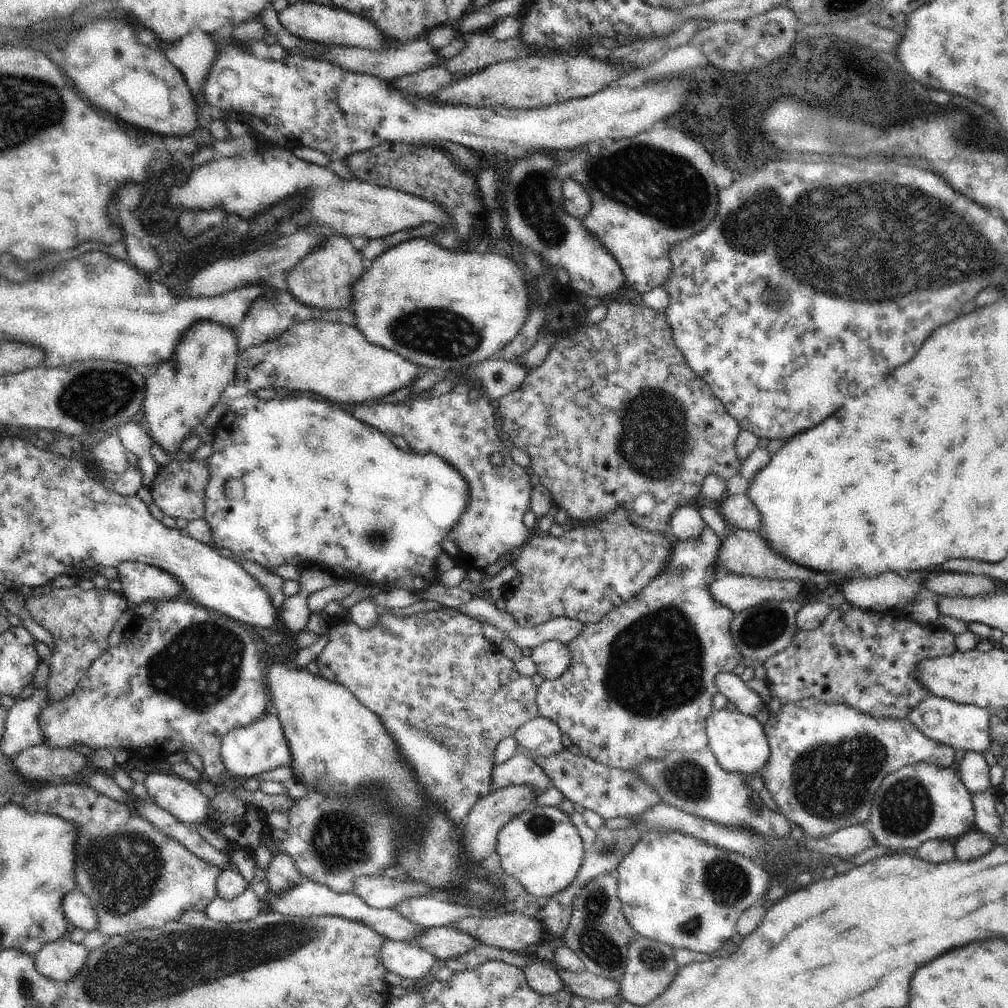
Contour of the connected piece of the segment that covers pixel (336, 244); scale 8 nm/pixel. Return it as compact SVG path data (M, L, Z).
M328 236L318 249L308 254L289 272L286 280L289 294L304 307L327 312L335 309L350 309L354 303L353 287L365 274L367 264L361 252L356 250L348 238Z

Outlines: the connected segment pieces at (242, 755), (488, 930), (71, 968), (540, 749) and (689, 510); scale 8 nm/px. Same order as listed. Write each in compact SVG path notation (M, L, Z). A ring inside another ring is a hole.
M269 711L253 724L230 730L221 741L221 760L225 767L225 775L234 778L250 778L286 767L292 763L291 751L285 738L283 727L274 711Z
M520 912L506 913L490 918L468 917L451 925L490 947L522 953L531 944L546 940L546 932L538 918Z
M68 937L47 943L37 954L35 966L43 976L68 983L89 956L83 944L74 944Z
M538 716L524 724L514 738L522 752L532 757L549 758L565 750L562 736L556 723Z
M698 505L679 507L669 523L669 533L677 541L698 539L707 526L699 512Z

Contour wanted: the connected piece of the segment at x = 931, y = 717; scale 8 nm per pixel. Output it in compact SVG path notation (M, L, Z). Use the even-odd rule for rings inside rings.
M935 695L927 697L910 714L909 720L927 738L949 745L955 750L975 751L984 754L992 746L989 720L992 711L975 705L962 705Z

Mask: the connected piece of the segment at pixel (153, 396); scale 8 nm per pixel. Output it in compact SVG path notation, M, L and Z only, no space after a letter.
M216 322L194 324L170 360L160 364L156 374L145 380L143 405L149 436L166 454L176 453L192 432L205 422L208 412L217 406L225 388L235 382L237 372L237 336Z

